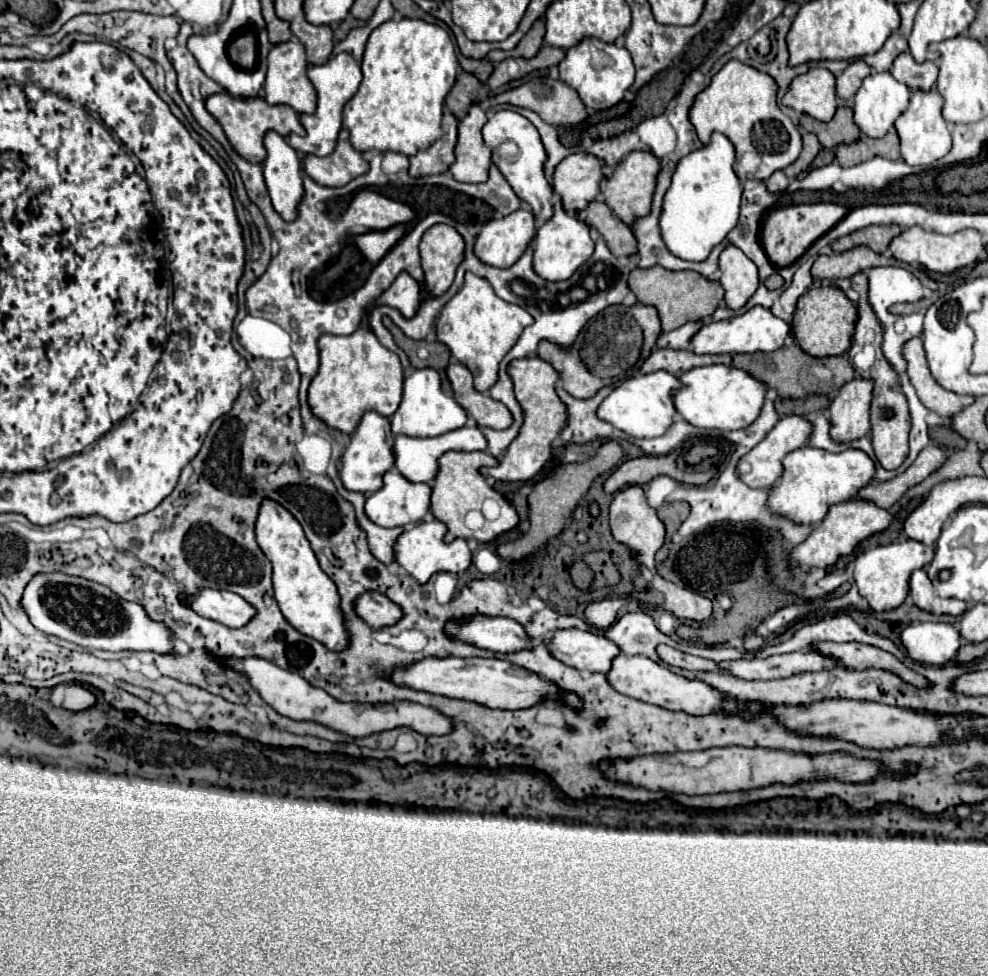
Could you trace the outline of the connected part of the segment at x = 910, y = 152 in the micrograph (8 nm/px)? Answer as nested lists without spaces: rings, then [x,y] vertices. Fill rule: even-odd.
[[[936,89],[930,91],[914,91],[910,97],[910,105],[908,109],[896,119],[894,127],[900,135],[900,145],[902,145],[902,159],[908,165],[930,165],[934,161],[938,161],[940,157],[944,157],[950,147],[952,147],[952,139],[950,139],[950,131],[946,121],[942,119],[940,111],[942,111],[942,95]]]

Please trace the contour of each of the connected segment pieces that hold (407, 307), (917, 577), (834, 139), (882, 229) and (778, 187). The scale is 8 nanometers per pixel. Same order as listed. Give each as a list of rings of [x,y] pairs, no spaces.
[[[402,271],[394,283],[378,297],[378,303],[400,309],[404,317],[414,317],[420,305],[420,285],[406,271]]]
[[[918,569],[918,571],[912,573],[912,577],[910,577],[910,597],[920,609],[934,613],[934,615],[954,615],[954,617],[958,617],[968,607],[960,599],[938,597],[924,569]]]
[[[846,105],[838,107],[836,115],[826,123],[814,119],[812,129],[818,135],[820,145],[826,149],[834,149],[840,143],[852,143],[860,137],[860,131],[852,121],[852,109]]]
[[[870,225],[864,229],[858,229],[856,233],[850,233],[846,237],[840,237],[838,241],[832,243],[832,249],[838,253],[844,253],[852,247],[866,245],[874,249],[876,253],[884,253],[890,245],[890,241],[900,233],[898,225]]]
[[[778,171],[770,179],[766,179],[766,187],[772,193],[780,193],[780,191],[784,191],[788,187],[788,177],[784,175],[784,171]]]

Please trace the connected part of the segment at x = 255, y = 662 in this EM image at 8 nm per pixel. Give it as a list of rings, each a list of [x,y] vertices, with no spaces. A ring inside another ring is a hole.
[[[212,655],[212,659],[226,669],[244,673],[248,677],[252,689],[256,689],[258,695],[280,715],[298,719],[298,721],[316,721],[316,723],[322,723],[326,727],[340,731],[340,733],[346,733],[350,737],[366,737],[370,733],[394,729],[400,725],[412,727],[424,735],[446,735],[446,733],[454,731],[454,721],[442,713],[438,713],[438,709],[434,709],[434,707],[426,707],[426,705],[412,703],[412,701],[396,701],[396,703],[380,703],[380,705],[340,703],[334,697],[330,697],[326,691],[312,687],[298,673],[280,669],[272,661],[266,661],[260,657],[218,657],[218,655]]]

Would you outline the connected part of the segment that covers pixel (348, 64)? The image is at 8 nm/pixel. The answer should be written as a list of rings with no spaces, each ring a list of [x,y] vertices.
[[[338,53],[334,57],[328,59],[328,63],[324,65],[310,65],[308,67],[308,79],[312,81],[312,85],[316,87],[318,93],[318,107],[312,115],[300,115],[300,123],[306,129],[306,135],[288,135],[288,143],[308,155],[318,155],[318,157],[326,157],[334,151],[336,139],[338,139],[338,131],[342,127],[342,107],[352,99],[352,95],[358,91],[358,85],[362,81],[362,71],[360,65],[354,61],[354,57],[350,57],[350,53]]]

